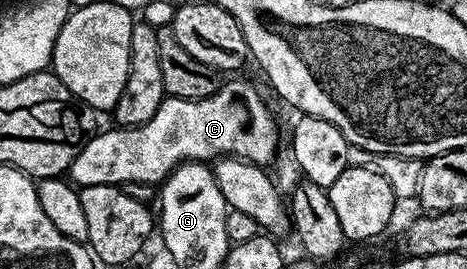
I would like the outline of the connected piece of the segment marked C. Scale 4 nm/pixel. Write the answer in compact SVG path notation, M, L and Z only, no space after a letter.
M233 77L222 82L220 89L211 97L199 101L187 101L166 97L159 105L155 117L141 127L114 126L114 131L102 130L83 145L71 168L71 179L78 188L91 185L129 185L125 183L160 184L182 161L213 161L218 157L246 159L249 163L269 165L278 158L277 123L265 104L265 99L245 79Z

